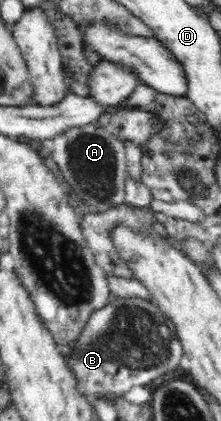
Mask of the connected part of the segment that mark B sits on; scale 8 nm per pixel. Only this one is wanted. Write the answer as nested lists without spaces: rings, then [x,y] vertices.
[[[111,295],[106,305],[90,314],[86,325],[73,342],[72,345],[59,346],[59,351],[74,374],[77,390],[92,405],[96,401],[106,400],[106,397],[122,395],[134,385],[150,385],[156,377],[178,368],[183,356],[183,348],[172,320],[162,314],[153,301],[138,297],[124,298]]]

